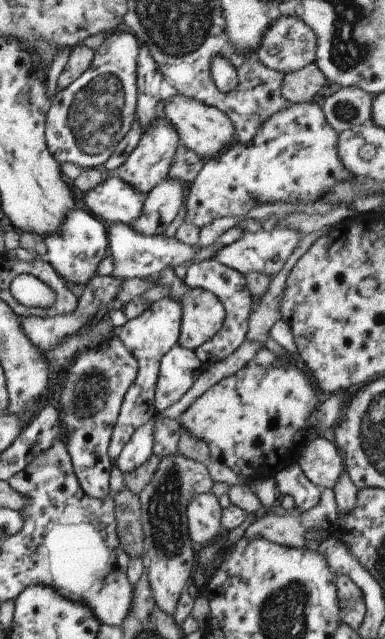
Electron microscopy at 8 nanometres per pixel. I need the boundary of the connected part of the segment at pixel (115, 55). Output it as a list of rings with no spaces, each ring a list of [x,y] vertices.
[[[123,28],[112,31],[100,48],[95,50],[90,68],[72,81],[72,84],[59,90],[50,110],[46,115],[46,144],[50,154],[55,156],[59,164],[72,163],[83,169],[103,169],[105,162],[112,156],[120,140],[130,132],[132,122],[137,115],[137,56],[140,43],[137,38]]]

